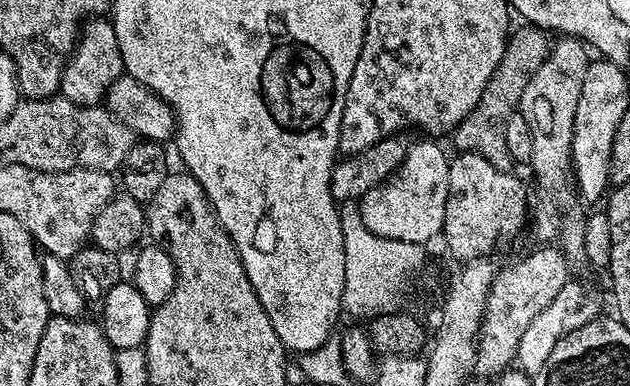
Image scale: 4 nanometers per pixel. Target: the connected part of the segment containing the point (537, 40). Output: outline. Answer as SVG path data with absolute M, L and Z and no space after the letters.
M520 27L511 34L508 39L508 46L504 48L502 59L490 75L490 83L482 91L482 99L470 111L470 115L451 134L450 140L457 146L461 153L480 153L498 171L509 171L513 168L514 162L510 151L506 148L506 119L510 119L512 113L520 108L522 91L526 91L526 83L534 79L534 71L546 63L550 48L549 34L545 30L535 27Z

